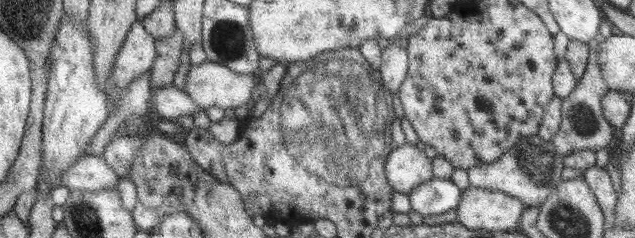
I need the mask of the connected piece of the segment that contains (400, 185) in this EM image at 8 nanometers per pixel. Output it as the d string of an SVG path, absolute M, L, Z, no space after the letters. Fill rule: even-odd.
M410 144L390 152L390 157L386 159L386 177L394 191L407 195L435 178L431 159Z

